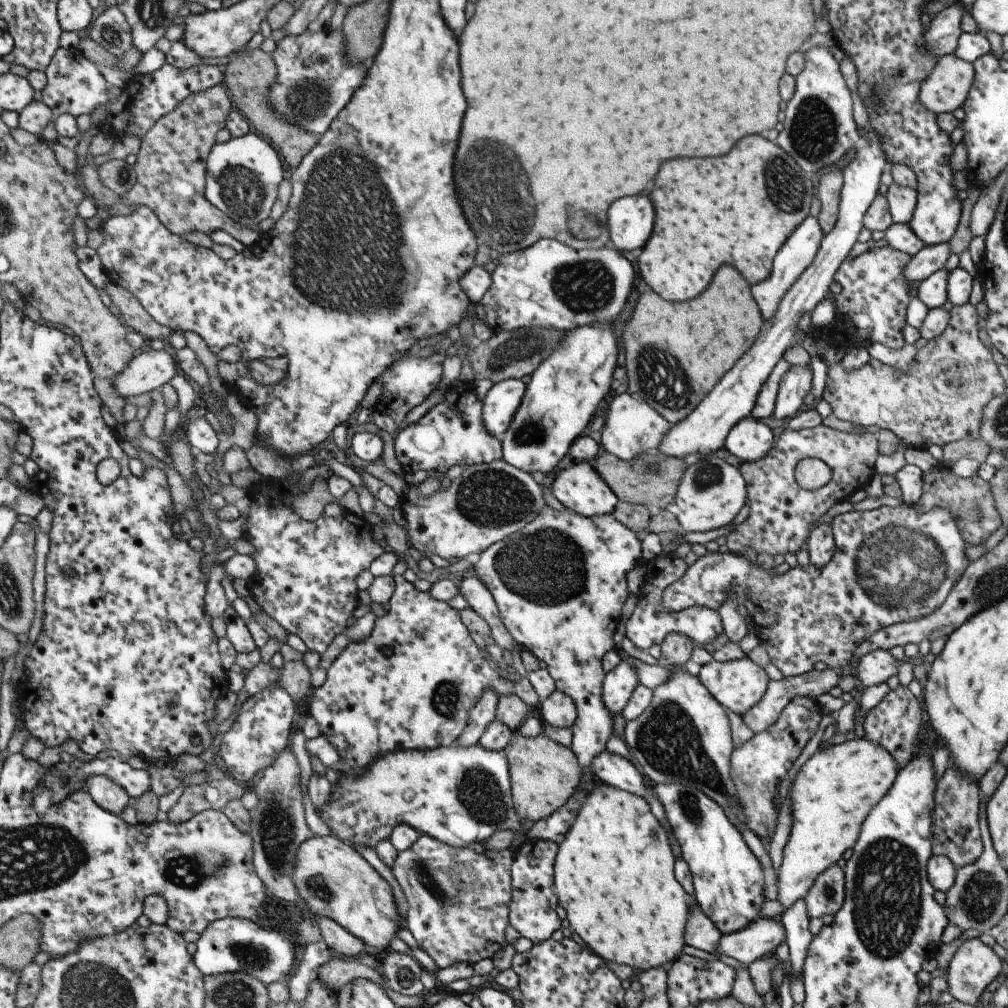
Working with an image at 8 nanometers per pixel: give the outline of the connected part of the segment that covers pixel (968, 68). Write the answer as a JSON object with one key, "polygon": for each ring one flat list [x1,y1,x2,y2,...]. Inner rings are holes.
{"polygon":[[953,53,943,55,920,84,918,99,935,114,962,106,974,82,973,65]]}

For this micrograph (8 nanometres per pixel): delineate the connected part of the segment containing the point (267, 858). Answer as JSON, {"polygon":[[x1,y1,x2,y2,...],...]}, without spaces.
{"polygon":[[287,745,274,762,263,769,263,775,255,782,251,792,255,793,256,803,251,810,245,812,245,816,250,821,249,834,255,874,268,895,296,902,305,909,297,889,292,885,290,872,296,850,312,834,304,817,305,783,300,783,300,768,290,746]]}

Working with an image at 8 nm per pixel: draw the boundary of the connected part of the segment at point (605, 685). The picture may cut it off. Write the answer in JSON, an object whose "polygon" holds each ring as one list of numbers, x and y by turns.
{"polygon":[[622,658,613,670,604,674,600,699,611,716,623,710,637,683,639,682,630,661]]}

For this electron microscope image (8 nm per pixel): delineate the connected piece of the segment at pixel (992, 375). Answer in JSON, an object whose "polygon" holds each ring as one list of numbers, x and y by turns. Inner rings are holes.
{"polygon":[[968,302,962,305,952,305,948,307,948,313,950,314,950,317,945,330,939,336,929,339,925,346,917,350,915,358,908,364,908,368,906,369,905,373,899,370,899,368,893,368,871,358,858,369,842,368,839,361,835,361,834,365,829,365,827,367,822,399,825,400,825,402,827,402,827,404,829,404,831,407,831,415,837,418,837,420,858,425,861,428,865,426,877,426,877,428,880,428,879,430,891,431,893,436,895,436,895,438,898,440,897,449,893,453,888,455,878,454,877,458,875,458,875,462,872,463,874,471,876,471,880,476,883,474,895,475,895,473,898,473,898,471,900,471,900,469,906,465,903,455,906,448,927,449,927,447,931,446,931,444,937,444,937,446,942,447,944,444,953,443,960,440,979,440,979,429,980,424,982,423,983,407,985,407,993,397,1001,395,1004,391,1005,384,1003,379,1001,379,999,372,997,371,996,364,991,357,991,352,985,343,983,341,979,341,979,338,977,337,977,331,979,328,977,327,977,312,975,311,975,307]]}

